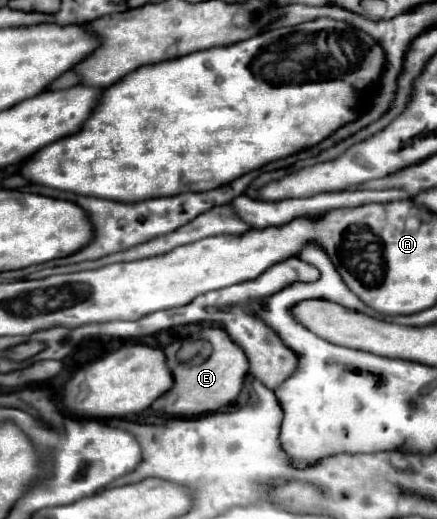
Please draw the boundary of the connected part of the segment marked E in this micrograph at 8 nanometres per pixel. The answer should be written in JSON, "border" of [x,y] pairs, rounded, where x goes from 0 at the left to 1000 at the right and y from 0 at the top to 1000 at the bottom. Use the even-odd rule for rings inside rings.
{"border":[[[471,630],[462,657],[426,657],[407,653],[389,661],[380,672],[384,703],[398,719],[398,746],[352,773],[352,792],[375,792],[407,803],[449,803],[462,796],[499,792],[531,776],[554,753],[558,726],[572,711],[563,680],[531,657],[531,649],[503,630]]]}

